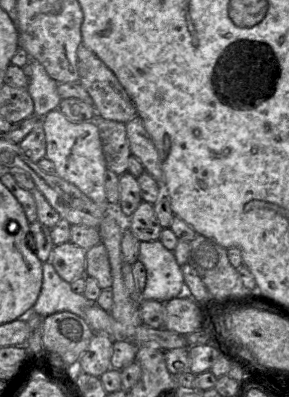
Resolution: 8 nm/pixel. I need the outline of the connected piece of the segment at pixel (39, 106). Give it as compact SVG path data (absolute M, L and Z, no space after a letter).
M30 61L33 71L28 83L28 92L33 100L34 115L43 118L50 111L57 109L62 99L58 94L58 83L47 74L38 61Z

